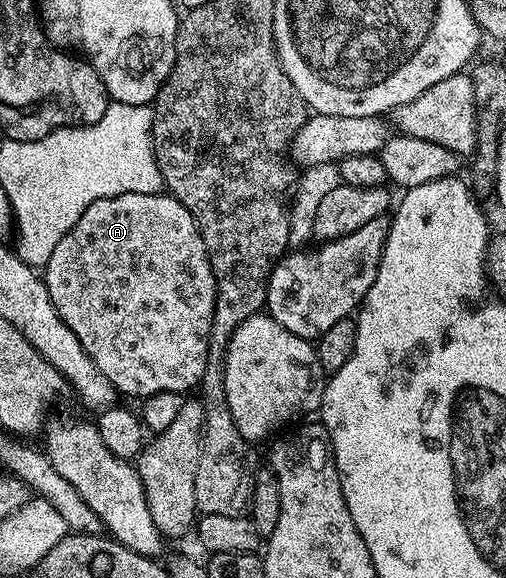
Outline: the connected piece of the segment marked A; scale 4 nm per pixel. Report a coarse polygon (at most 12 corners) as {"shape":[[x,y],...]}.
{"shape":[[170,194],[93,202],[41,272],[116,393],[205,374],[215,279]]}

